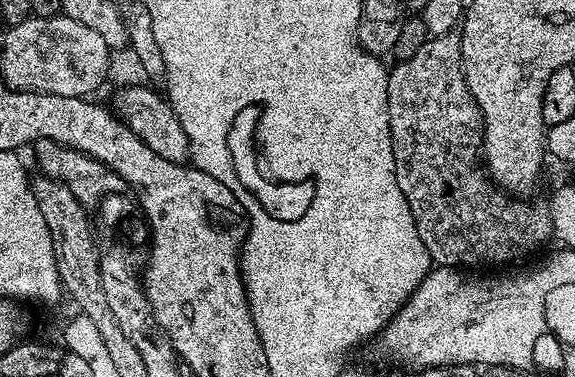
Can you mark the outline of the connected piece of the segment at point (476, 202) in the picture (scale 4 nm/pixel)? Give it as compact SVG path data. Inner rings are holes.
M447 32L444 36L429 38L424 45L418 49L414 58L406 58L399 61L388 73L388 113L390 114L390 134L392 135L392 153L394 154L394 170L398 190L406 198L406 202L412 211L412 217L418 230L418 238L422 238L422 246L430 254L433 265L440 268L454 268L457 270L480 270L483 264L508 264L519 256L528 256L535 248L543 246L547 240L553 239L551 210L547 203L536 200L533 204L523 204L523 199L513 198L505 194L492 183L482 167L482 117L480 108L474 102L470 90L464 81L464 68L460 64L460 38L456 32Z

